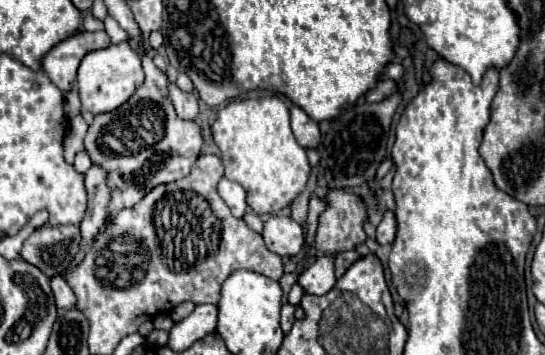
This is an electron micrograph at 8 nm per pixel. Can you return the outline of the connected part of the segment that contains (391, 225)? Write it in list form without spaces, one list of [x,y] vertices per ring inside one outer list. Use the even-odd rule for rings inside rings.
[[[385,213],[383,221],[377,227],[377,243],[385,245],[385,243],[393,243],[395,241],[395,233],[397,233],[397,221],[393,213]]]

